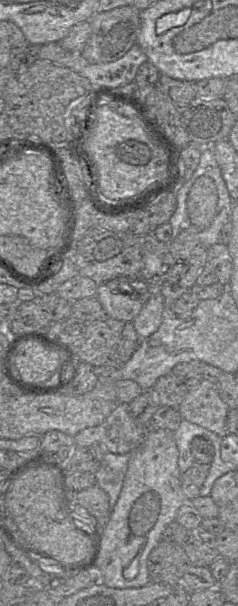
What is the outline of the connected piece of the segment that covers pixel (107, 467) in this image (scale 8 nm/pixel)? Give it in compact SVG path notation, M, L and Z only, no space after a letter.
M107 452L96 471L96 485L103 489L110 504L110 514L120 496L122 484L129 464L130 454L113 454Z

